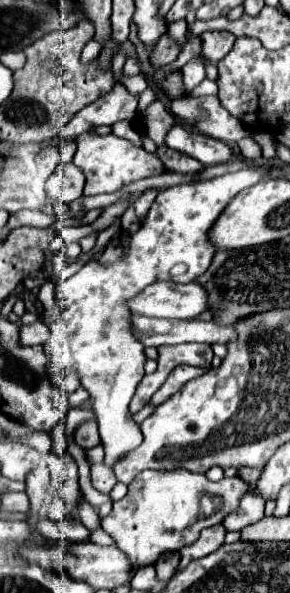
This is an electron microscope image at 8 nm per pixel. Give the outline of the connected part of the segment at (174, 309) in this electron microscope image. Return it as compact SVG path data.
M154 283L128 301L132 313L162 319L194 319L208 311L208 291L198 283Z

